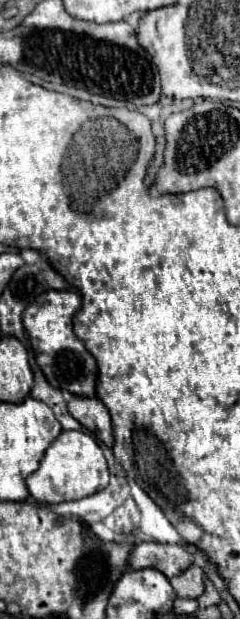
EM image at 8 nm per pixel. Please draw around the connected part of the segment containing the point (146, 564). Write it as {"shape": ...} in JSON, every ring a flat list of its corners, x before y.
{"shape":[[141,542,135,544,129,554,129,568,155,568,167,578,173,578,187,570,193,562,193,554,181,544,159,544]]}

